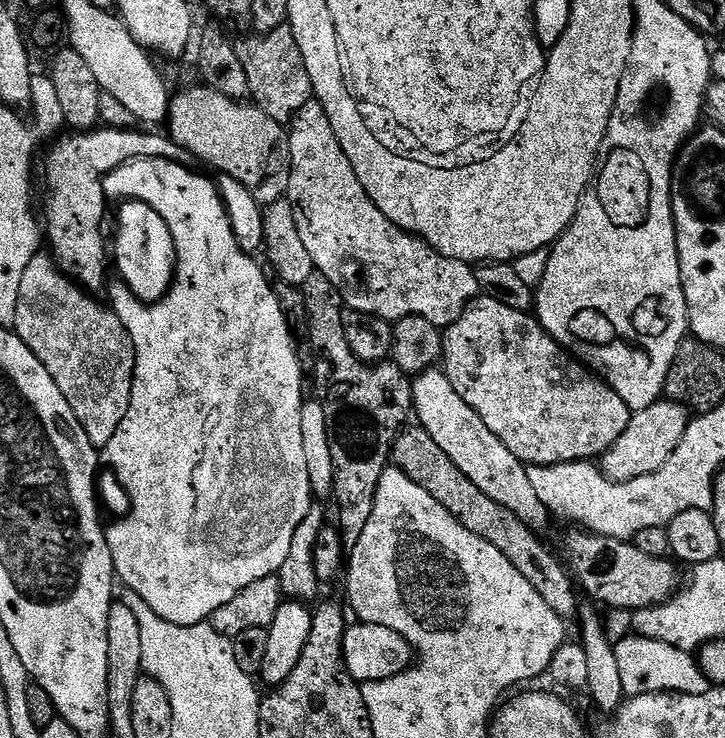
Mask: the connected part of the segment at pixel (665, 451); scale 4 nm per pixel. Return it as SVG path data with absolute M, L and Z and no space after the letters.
M667 398L657 400L646 410L633 412L632 421L626 426L626 430L622 430L622 438L618 438L613 448L602 457L604 475L618 482L630 482L634 478L654 474L682 442L682 434L686 434L689 419L689 409Z

